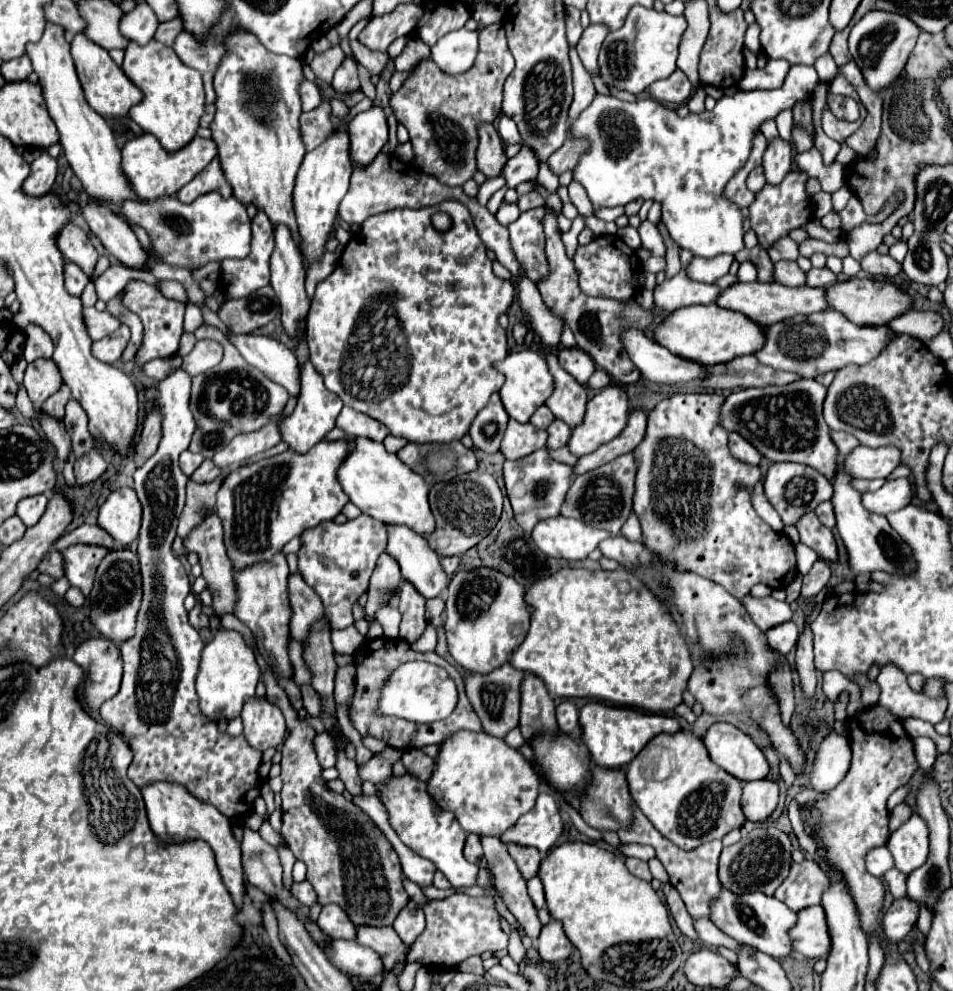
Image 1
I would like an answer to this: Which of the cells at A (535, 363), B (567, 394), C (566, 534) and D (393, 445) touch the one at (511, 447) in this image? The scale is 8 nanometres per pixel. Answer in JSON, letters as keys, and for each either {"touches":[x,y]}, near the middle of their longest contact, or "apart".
{"A":{"touches":[518,420]},"B":"apart","C":"apart","D":"apart"}

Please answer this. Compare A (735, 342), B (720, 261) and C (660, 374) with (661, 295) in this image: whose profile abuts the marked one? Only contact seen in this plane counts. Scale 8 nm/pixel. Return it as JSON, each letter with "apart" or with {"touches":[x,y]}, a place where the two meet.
{"A":{"touches":[691,305]},"B":{"touches":[694,279]},"C":"apart"}

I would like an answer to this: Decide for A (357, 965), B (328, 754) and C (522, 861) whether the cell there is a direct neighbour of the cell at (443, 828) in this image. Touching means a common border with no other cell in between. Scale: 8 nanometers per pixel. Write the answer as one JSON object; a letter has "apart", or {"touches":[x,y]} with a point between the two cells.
{"A":"apart","B":"apart","C":"apart"}

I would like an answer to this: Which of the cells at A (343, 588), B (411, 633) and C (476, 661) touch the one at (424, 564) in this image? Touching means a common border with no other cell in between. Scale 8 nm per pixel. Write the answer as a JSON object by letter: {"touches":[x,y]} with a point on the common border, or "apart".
{"A":{"touches":[387,536]},"B":{"touches":[415,588]},"C":{"touches":[447,586]}}

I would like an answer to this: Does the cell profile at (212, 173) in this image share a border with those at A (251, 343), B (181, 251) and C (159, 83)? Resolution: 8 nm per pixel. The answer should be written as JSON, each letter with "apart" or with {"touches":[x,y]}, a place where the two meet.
{"A":"apart","B":{"touches":[200,196]},"C":"apart"}

